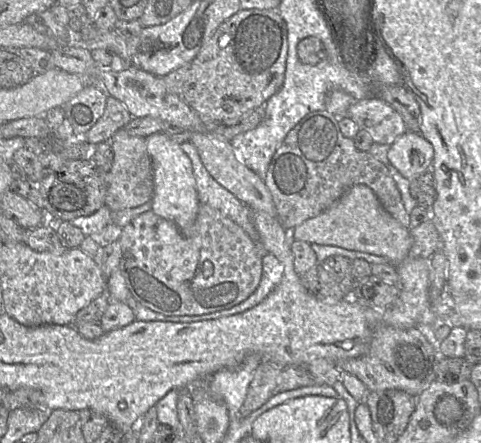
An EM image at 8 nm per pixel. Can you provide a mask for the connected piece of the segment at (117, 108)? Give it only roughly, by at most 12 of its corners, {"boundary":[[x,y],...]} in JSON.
{"boundary":[[108,96],[104,114],[81,138],[90,145],[110,141],[132,119]]}

